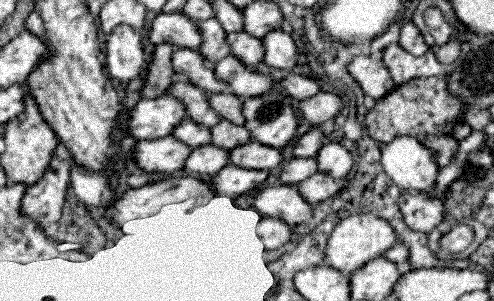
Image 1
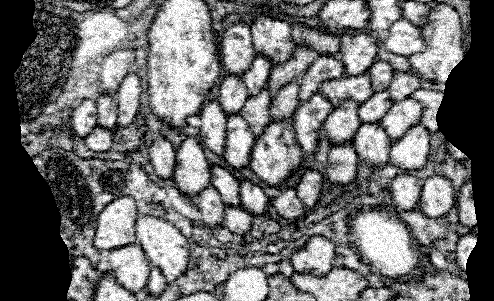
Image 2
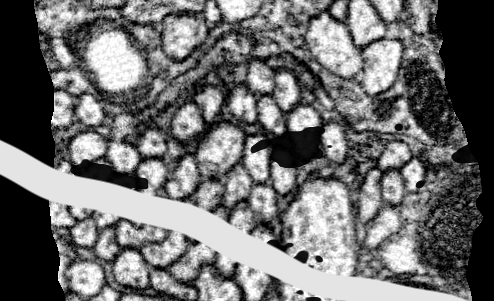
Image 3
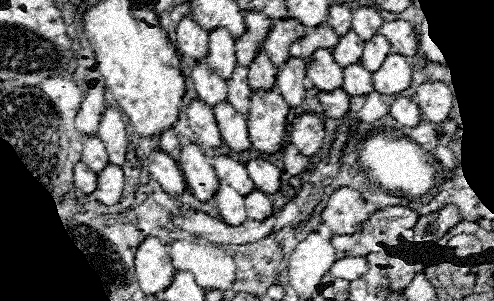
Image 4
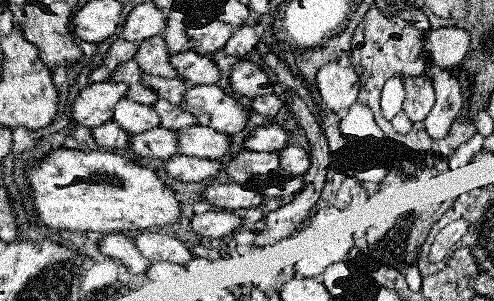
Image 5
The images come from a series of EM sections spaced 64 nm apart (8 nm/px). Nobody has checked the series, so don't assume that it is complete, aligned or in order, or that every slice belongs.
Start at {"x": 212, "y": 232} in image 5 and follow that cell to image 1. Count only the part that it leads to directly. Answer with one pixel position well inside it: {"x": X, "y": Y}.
{"x": 267, "y": 233}

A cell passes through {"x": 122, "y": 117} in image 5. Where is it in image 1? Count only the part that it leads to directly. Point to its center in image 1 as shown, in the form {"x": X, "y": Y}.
{"x": 191, "y": 134}

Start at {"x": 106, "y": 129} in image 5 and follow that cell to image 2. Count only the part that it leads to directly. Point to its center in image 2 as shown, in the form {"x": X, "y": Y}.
{"x": 236, "y": 53}

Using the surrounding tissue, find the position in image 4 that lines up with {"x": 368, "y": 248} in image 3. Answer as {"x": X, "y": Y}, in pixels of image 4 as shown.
{"x": 98, "y": 93}

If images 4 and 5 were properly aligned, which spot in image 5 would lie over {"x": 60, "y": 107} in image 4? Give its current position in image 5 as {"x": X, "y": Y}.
{"x": 119, "y": 281}

